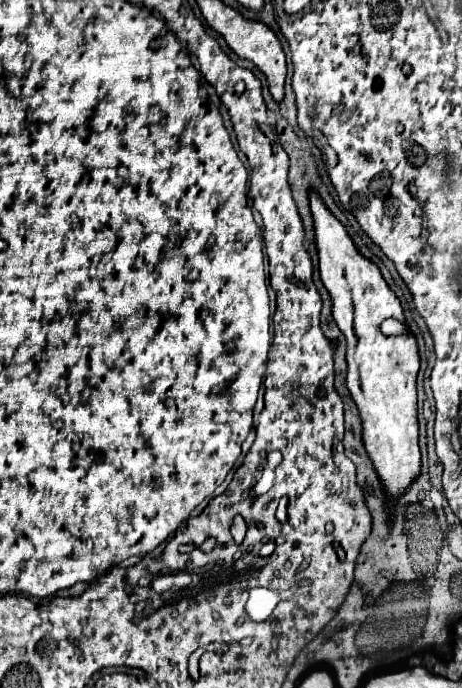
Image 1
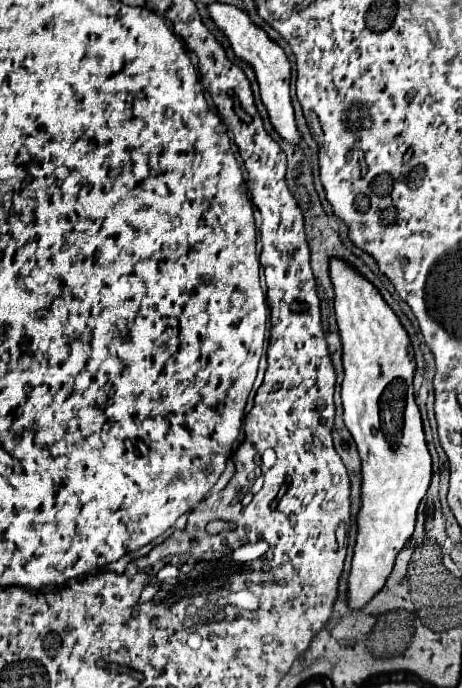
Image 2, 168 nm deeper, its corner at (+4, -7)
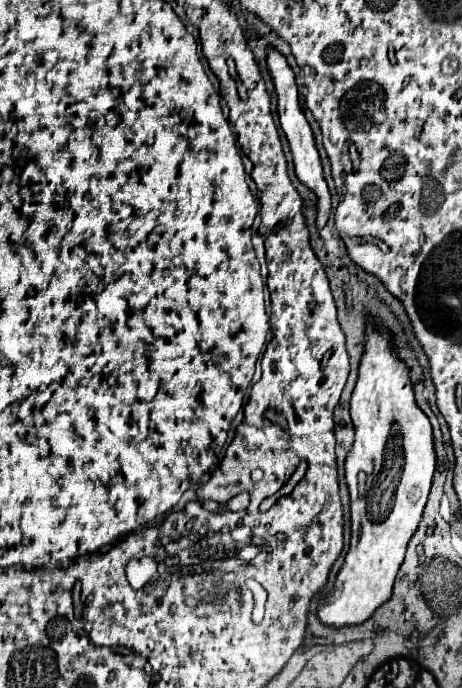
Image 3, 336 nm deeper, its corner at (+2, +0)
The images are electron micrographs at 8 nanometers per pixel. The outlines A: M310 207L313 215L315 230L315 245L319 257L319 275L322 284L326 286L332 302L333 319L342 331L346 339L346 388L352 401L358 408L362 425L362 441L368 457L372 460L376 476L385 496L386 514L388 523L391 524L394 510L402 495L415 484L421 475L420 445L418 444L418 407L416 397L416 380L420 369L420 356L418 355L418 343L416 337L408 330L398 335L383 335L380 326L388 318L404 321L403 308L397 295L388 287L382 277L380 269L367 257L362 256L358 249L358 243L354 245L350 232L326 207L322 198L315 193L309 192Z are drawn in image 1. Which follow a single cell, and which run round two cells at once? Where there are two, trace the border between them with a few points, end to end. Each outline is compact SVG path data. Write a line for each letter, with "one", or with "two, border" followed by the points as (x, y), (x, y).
A: one

